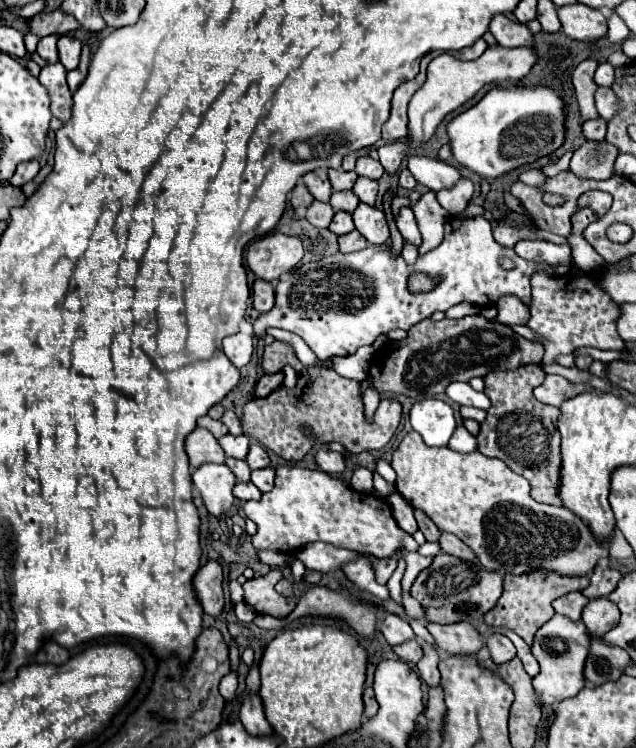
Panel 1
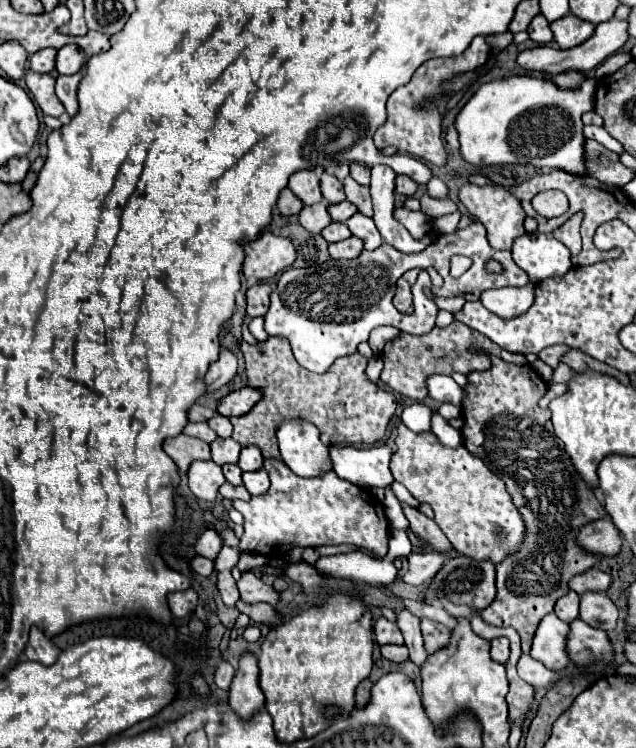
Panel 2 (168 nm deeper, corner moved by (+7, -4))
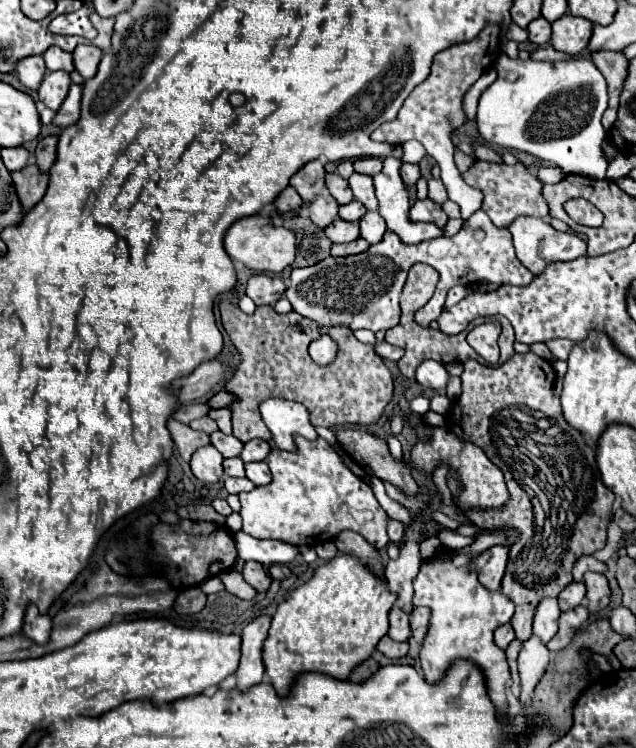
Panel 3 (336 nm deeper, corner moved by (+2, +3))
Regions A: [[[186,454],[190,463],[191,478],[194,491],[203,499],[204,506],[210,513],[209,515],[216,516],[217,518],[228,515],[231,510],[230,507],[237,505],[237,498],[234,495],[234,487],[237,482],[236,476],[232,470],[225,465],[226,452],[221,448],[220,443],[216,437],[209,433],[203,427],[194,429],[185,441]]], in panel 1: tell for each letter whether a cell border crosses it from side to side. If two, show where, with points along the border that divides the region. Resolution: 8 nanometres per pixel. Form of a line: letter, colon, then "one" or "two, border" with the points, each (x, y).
A: two, border (224, 464), (205, 462), (192, 471)

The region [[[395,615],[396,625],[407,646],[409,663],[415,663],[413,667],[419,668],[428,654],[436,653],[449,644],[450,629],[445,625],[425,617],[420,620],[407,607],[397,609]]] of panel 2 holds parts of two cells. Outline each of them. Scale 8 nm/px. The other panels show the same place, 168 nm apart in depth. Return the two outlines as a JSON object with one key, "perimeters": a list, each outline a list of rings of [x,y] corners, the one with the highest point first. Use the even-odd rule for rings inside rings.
{"perimeters":[[[[401,607],[397,609],[396,615],[396,625],[398,625],[399,630],[404,638],[404,644],[407,646],[408,650],[408,660],[409,663],[415,668],[419,668],[422,662],[425,662],[427,658],[427,651],[424,647],[423,636],[420,629],[420,618],[417,615],[413,615],[407,607]]],[[[423,617],[420,620],[420,629],[424,647],[428,654],[436,653],[449,644],[450,629],[445,625]]]]}

